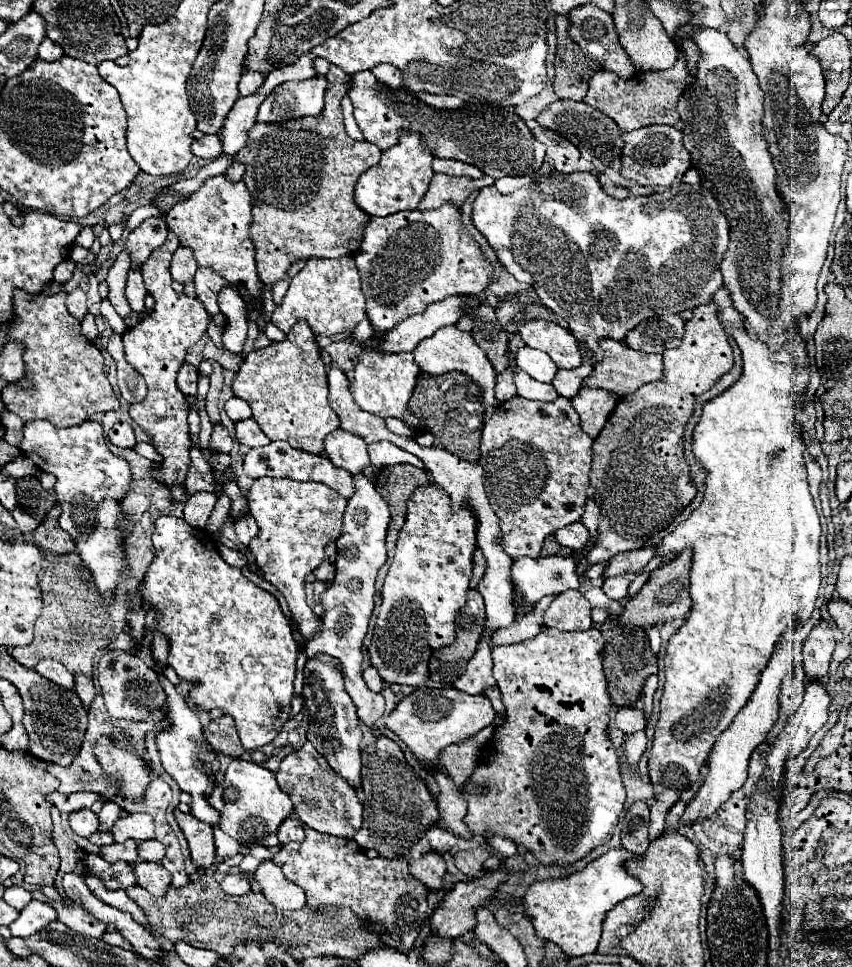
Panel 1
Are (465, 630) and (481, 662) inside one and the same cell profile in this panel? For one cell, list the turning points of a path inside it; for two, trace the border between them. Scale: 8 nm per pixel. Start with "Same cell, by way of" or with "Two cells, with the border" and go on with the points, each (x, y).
Two cells, with the border (452, 683), (466, 671), (468, 661), (474, 656), (481, 639)

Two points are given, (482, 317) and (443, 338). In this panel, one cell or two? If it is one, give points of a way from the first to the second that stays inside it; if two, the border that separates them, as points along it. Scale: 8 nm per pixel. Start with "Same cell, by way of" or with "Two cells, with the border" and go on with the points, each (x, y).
Two cells, with the border (456, 324), (458, 329), (470, 333), (474, 341), (486, 352), (492, 367), (497, 372)

